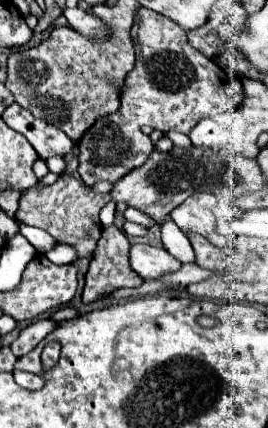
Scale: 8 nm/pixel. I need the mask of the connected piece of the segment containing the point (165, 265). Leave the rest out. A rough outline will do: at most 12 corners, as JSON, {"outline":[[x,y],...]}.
{"outline":[[130,248],[130,264],[142,280],[158,280],[182,262],[164,248]]}

